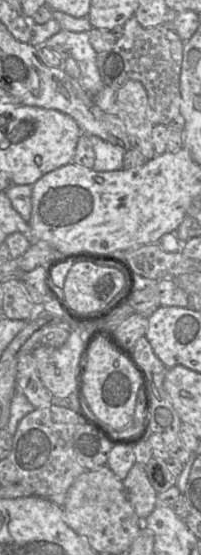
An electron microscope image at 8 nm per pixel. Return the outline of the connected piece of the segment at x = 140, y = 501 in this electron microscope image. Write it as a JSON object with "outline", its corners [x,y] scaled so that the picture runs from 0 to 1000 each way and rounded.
{"outline":[[[672,832],[607,868],[687,932],[736,932],[781,908],[786,888],[746,870],[716,838]]]}

